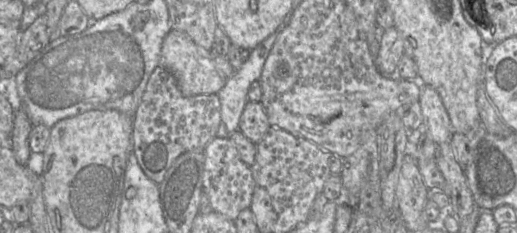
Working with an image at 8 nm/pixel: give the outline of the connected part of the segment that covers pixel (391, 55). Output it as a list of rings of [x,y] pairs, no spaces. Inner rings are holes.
[[[393,26],[380,31],[380,49],[375,57],[375,64],[384,76],[395,76],[398,63],[404,55],[404,43],[397,29]]]

